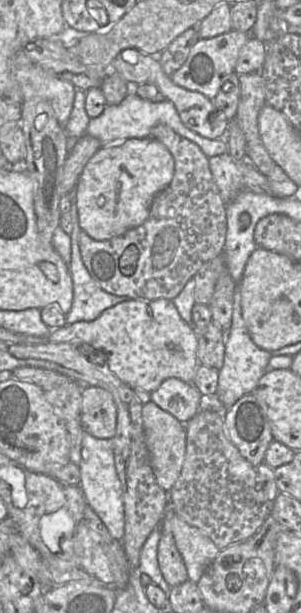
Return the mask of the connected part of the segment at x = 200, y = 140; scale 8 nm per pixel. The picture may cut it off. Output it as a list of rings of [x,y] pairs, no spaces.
[[[133,90],[126,95],[120,104],[106,105],[101,115],[96,118],[91,118],[86,133],[98,139],[102,147],[106,147],[113,146],[122,140],[128,140],[130,138],[148,138],[150,137],[151,129],[158,124],[167,125],[178,135],[195,143],[208,158],[228,153],[228,146],[224,137],[211,140],[186,128],[174,104],[169,100],[150,102],[140,98]]]

